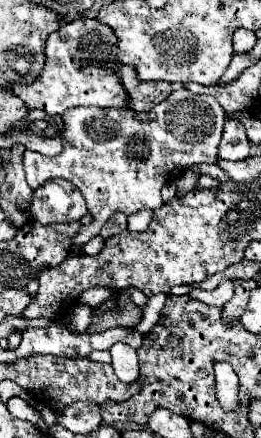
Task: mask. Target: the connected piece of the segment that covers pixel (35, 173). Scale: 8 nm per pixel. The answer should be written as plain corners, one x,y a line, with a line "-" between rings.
179,87
177,91
173,91
163,103
159,103
153,111
149,113
137,113
133,109
95,109
95,107
75,107
75,109
67,109
63,113
63,123
65,123
65,135
63,135
63,151
55,157
45,157
45,155
39,155
35,151
25,151
23,155
23,163
25,163
25,175
27,175
27,183
31,189
37,189
39,185
43,185
47,179
65,179
65,181
71,181
85,197
87,201
87,207
89,207
89,213
93,217
93,223
87,225
87,227
81,227
79,233
73,237
73,245
85,245
89,239
93,239
95,235
99,235
103,223
117,211
123,211
125,215
133,215
141,209
159,209
163,205
163,199
161,198
161,187
165,183
171,181
171,177
177,177
181,171
185,171
187,167
191,167
193,163
215,163
217,161
217,149
219,149
219,139
223,135
223,107
219,105
219,101
211,95
195,95
191,93
189,89
185,87

